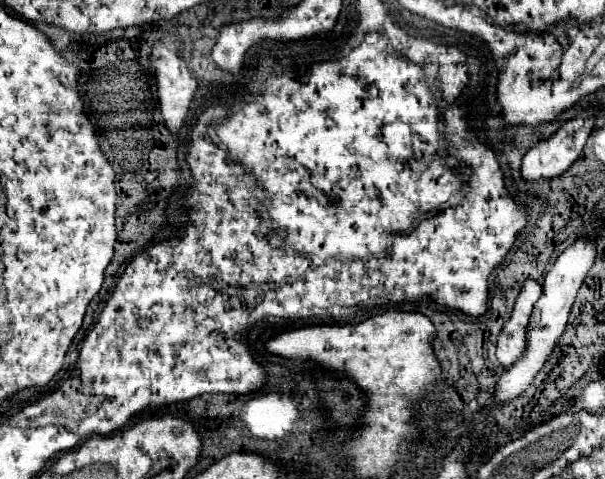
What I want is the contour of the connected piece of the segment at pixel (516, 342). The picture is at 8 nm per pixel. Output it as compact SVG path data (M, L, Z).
M527 280L517 296L511 318L505 322L505 328L497 342L497 358L501 364L515 364L525 354L529 316L539 296L541 296L541 286L535 280Z

